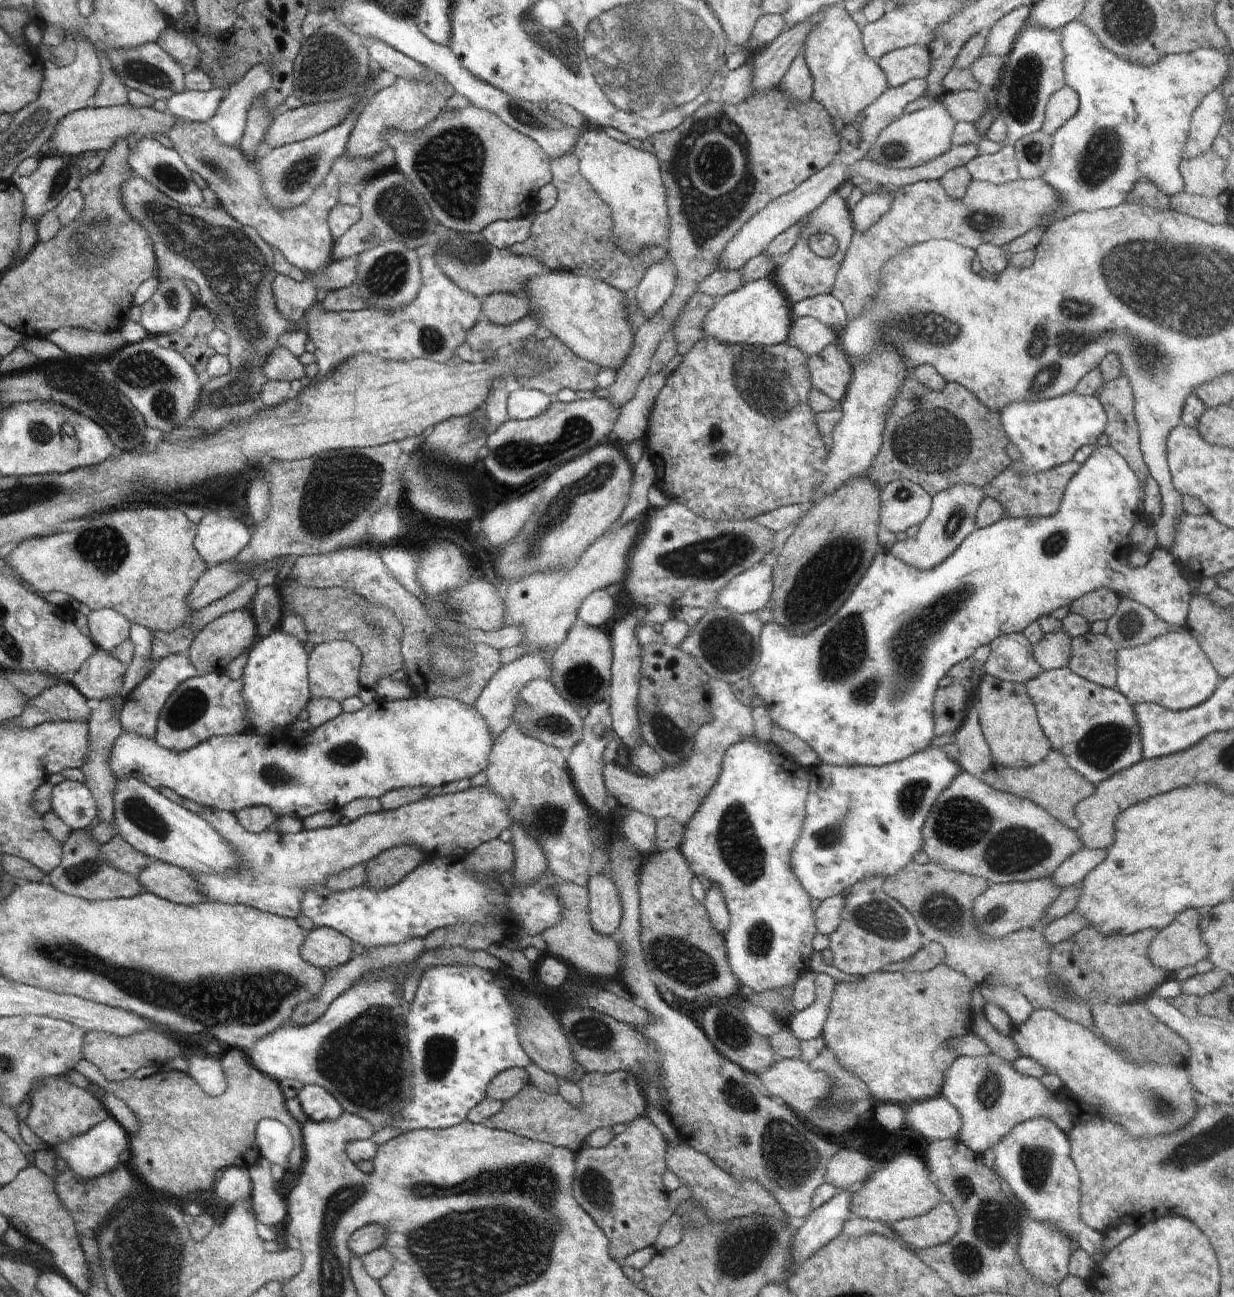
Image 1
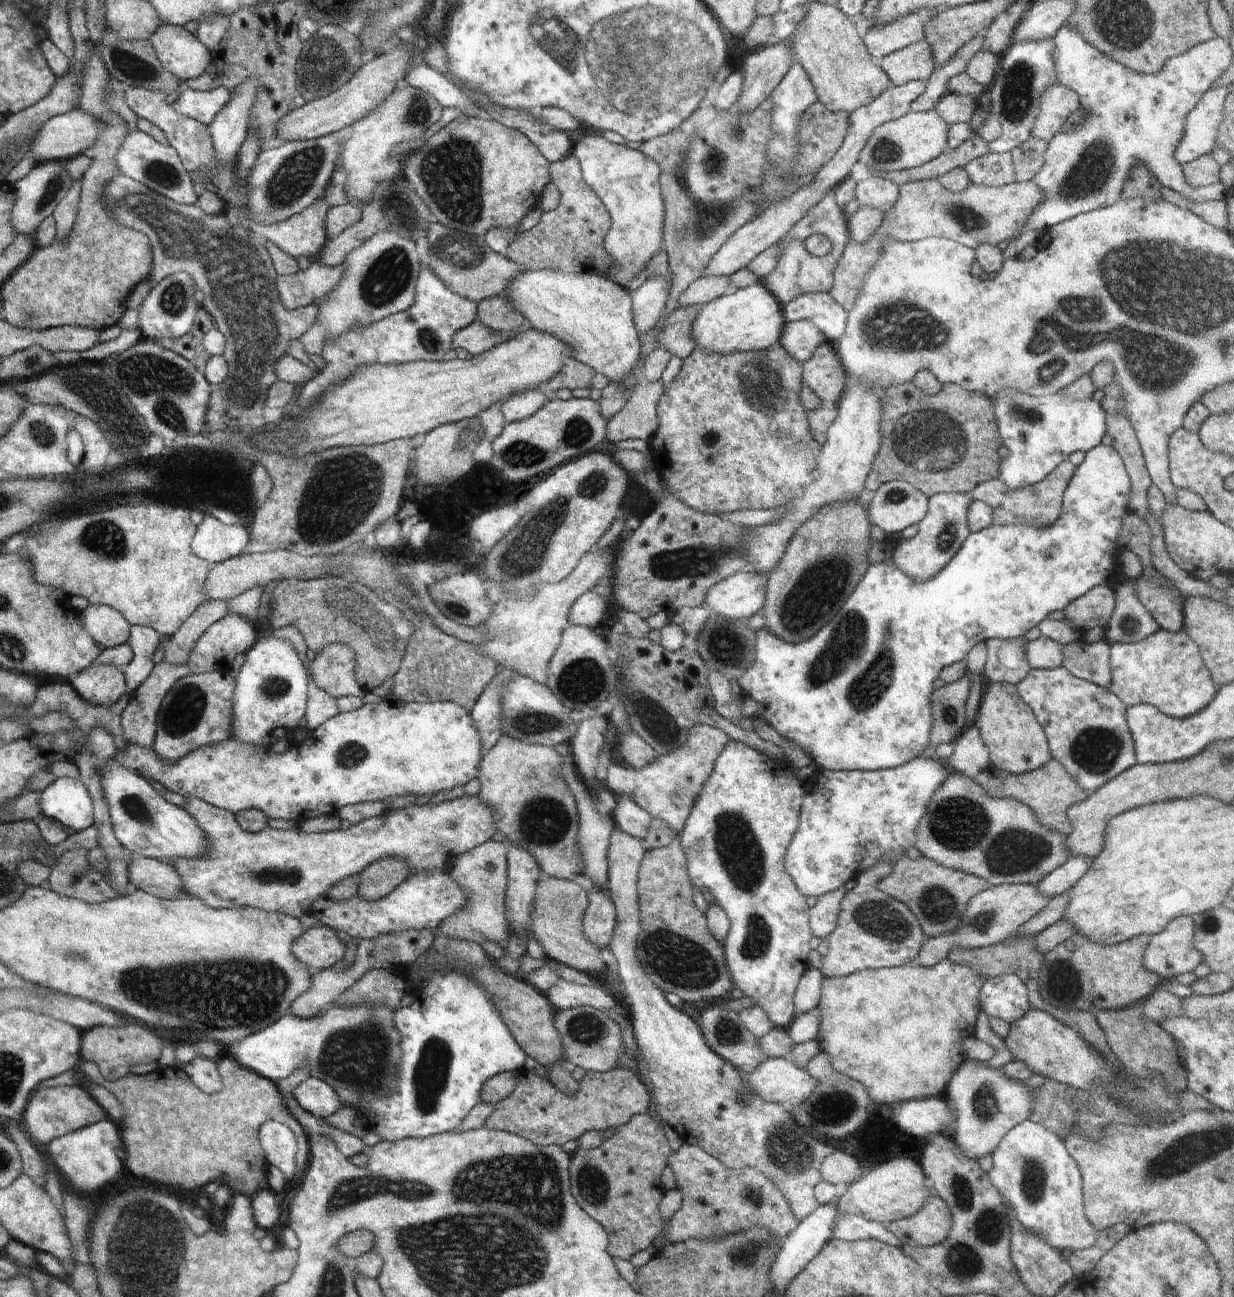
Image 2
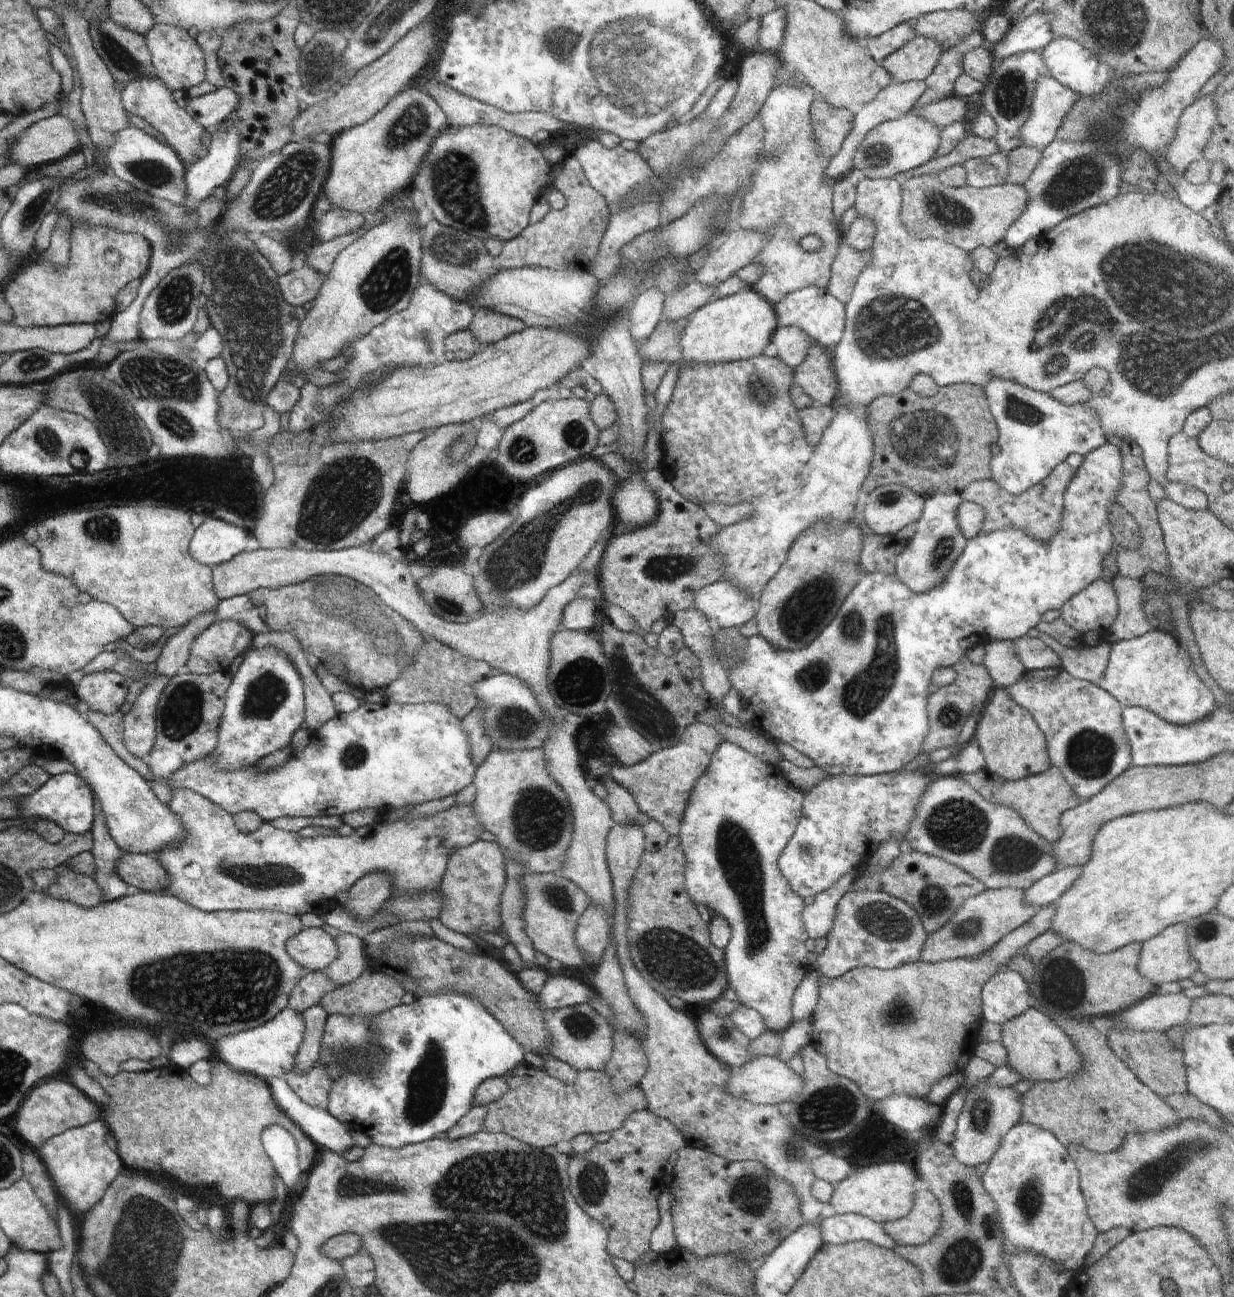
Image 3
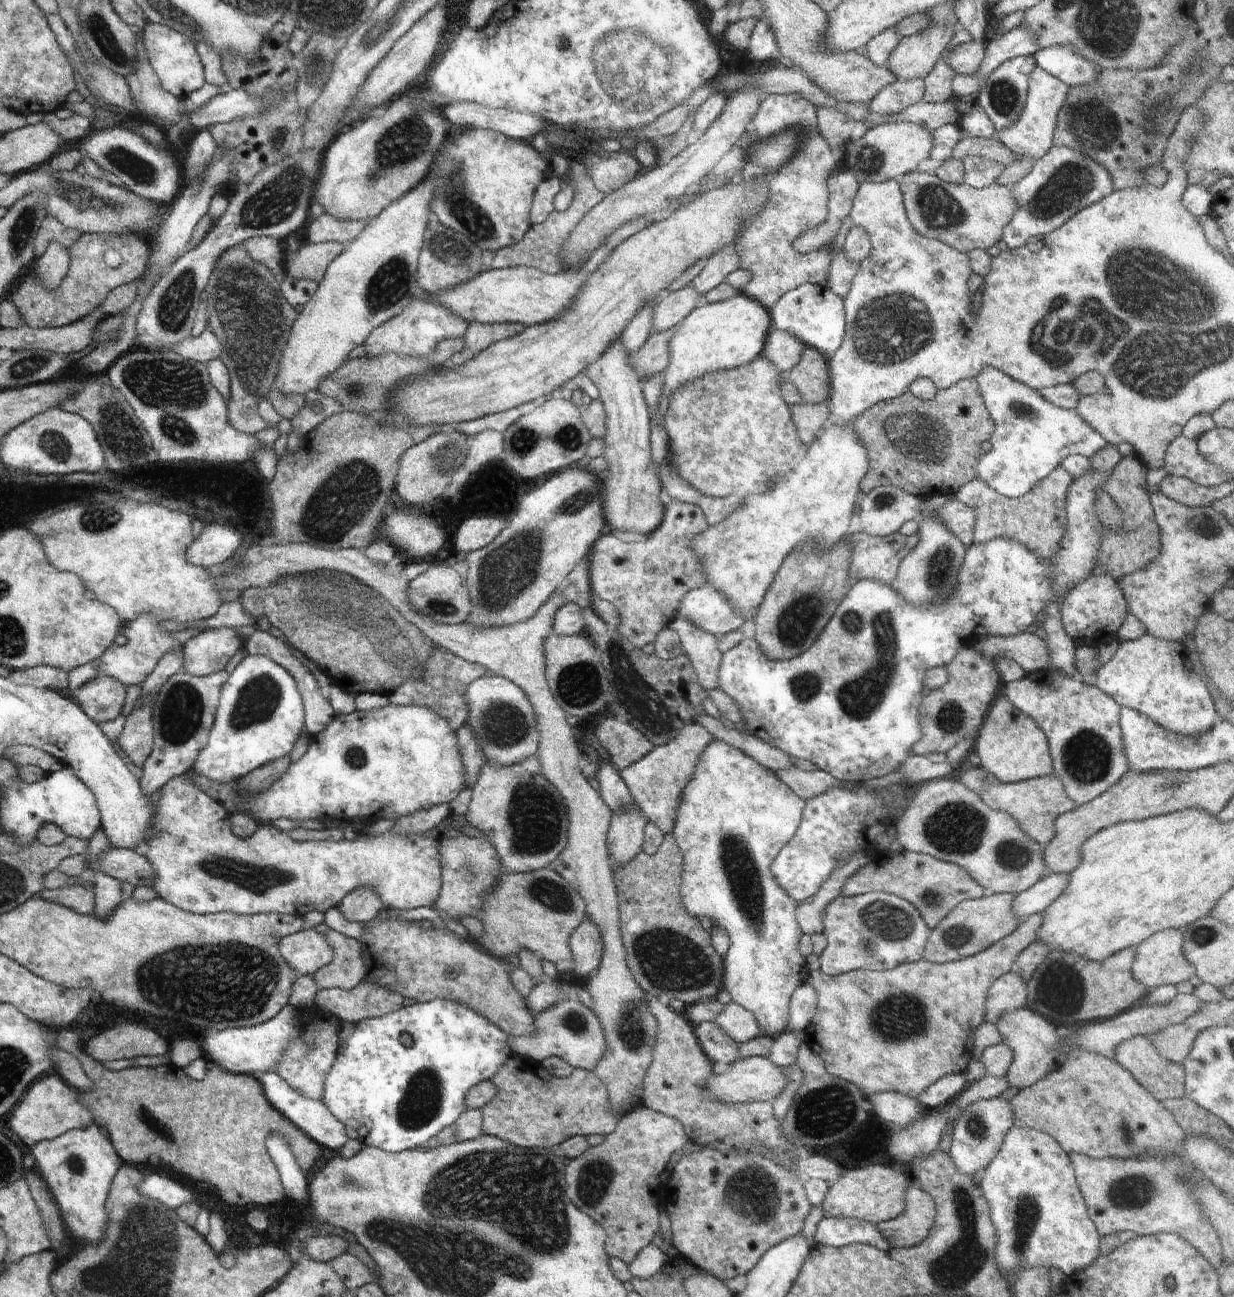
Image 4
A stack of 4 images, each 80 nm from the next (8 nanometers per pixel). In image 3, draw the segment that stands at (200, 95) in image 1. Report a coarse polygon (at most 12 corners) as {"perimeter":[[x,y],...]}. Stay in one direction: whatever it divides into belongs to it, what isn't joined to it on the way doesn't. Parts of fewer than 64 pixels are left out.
{"perimeter":[[222,87],[189,98],[185,112],[210,130],[231,116],[240,96]]}

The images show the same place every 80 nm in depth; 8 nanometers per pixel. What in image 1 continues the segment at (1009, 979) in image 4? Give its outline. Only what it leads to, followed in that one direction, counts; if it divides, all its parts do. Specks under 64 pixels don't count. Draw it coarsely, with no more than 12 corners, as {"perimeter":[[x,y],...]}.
{"perimeter":[[980,985],[985,1002],[996,1004],[1014,1026],[1033,1012],[1014,986]]}

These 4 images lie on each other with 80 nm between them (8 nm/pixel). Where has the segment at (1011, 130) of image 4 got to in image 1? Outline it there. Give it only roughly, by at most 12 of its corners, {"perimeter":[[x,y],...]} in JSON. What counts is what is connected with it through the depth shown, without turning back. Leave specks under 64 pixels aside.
{"perimeter":[[1064,86],[1048,100],[1041,131],[1052,137],[1079,110]]}

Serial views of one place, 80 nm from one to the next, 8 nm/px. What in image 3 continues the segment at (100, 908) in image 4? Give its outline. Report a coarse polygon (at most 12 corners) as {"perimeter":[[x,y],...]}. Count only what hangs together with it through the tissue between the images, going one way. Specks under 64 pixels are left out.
{"perimeter":[[94,797],[92,828],[93,880],[101,902],[112,902],[138,890],[128,886],[116,864],[122,850],[112,840]]}

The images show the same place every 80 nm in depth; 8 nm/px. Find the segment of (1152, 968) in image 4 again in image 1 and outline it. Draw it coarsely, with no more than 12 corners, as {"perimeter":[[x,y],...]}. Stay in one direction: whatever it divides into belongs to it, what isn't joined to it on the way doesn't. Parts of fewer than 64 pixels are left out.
{"perimeter":[[1198,910],[1178,914],[1148,948],[1172,976],[1208,957]]}

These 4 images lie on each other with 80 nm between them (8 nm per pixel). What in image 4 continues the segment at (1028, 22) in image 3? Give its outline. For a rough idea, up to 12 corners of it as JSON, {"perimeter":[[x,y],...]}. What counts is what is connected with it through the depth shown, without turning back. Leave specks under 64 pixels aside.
{"perimeter":[[1022,25],[985,43],[976,72],[982,84],[1004,62],[1038,51]]}

